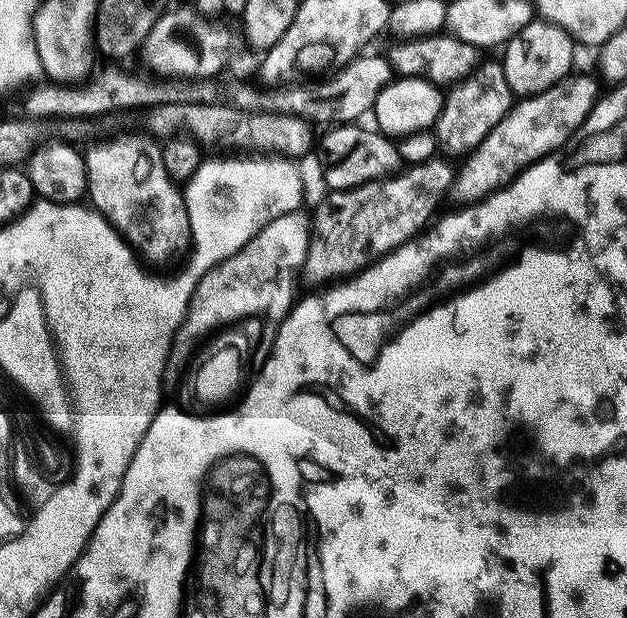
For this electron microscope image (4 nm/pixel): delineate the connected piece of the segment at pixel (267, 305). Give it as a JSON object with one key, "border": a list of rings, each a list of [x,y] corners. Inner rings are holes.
{"border":[[[303,211],[286,213],[267,222],[242,251],[234,253],[228,261],[205,274],[193,291],[187,317],[175,336],[174,356],[178,358],[187,352],[190,354],[194,341],[202,342],[220,327],[230,326],[227,325],[230,321],[239,321],[242,317],[267,313],[272,323],[282,321],[291,312],[296,296],[295,272],[298,274],[307,261],[312,236],[313,221],[310,216],[306,217]]]}

